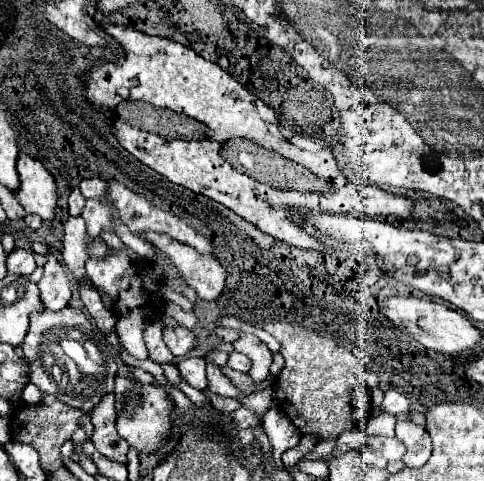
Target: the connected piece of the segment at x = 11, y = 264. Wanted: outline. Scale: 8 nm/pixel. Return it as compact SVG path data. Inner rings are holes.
M17 248L7 256L7 270L13 274L31 274L37 268L31 248Z

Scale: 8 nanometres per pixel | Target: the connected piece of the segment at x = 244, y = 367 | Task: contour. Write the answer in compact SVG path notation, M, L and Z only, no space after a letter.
M231 352L229 354L229 362L227 362L231 368L235 368L235 370L239 370L239 372L247 372L249 370L249 366L251 366L251 362L249 362L249 358L245 358L245 354L239 354L239 352Z

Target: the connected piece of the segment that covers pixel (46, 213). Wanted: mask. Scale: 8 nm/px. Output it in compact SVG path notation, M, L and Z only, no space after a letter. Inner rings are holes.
M19 154L17 158L17 174L19 188L15 190L15 198L29 214L39 214L43 220L53 220L53 210L57 206L57 188L53 176L41 166L39 160Z

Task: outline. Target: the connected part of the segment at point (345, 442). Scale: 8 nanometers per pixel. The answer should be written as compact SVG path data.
M357 427L353 430L347 430L345 434L339 434L333 454L339 454L339 452L343 454L343 452L349 452L349 450L357 450L365 445L368 438L364 431L359 430Z

